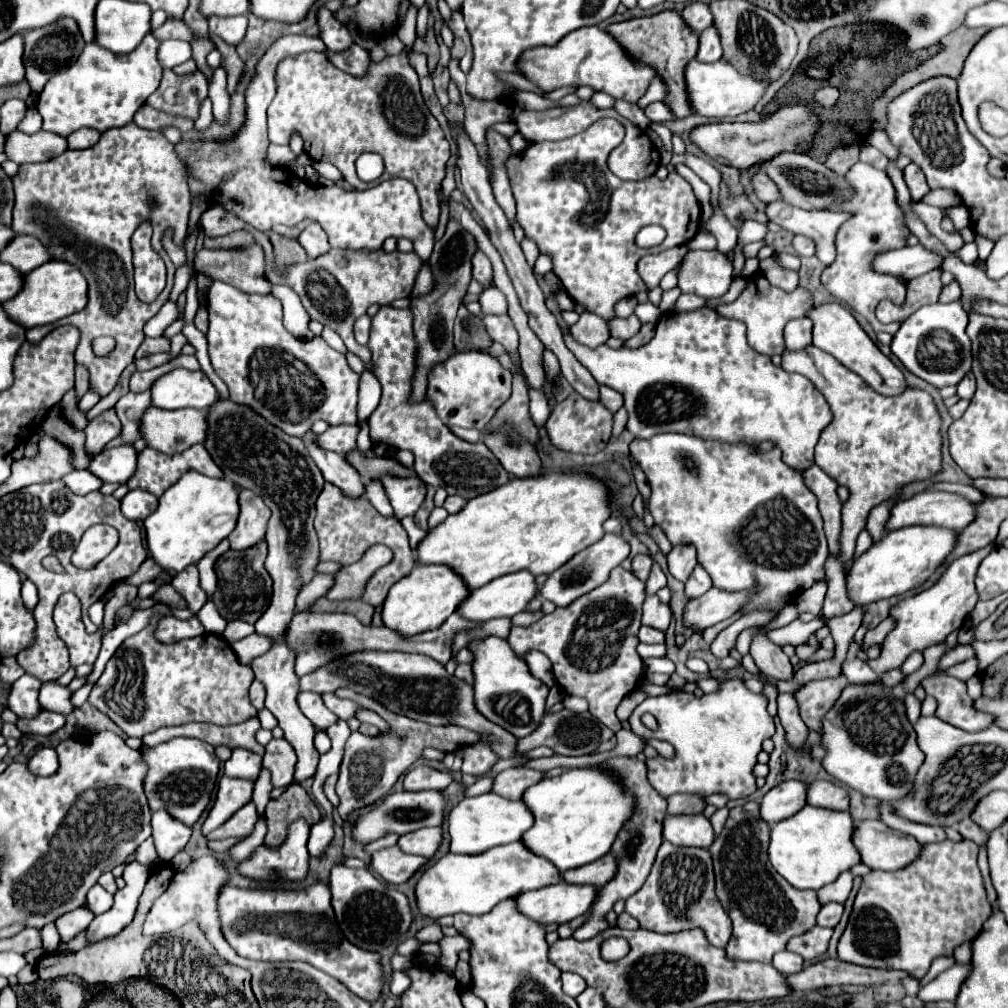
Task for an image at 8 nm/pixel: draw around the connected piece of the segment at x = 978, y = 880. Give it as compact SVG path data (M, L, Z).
M973 840L923 844L919 856L901 870L883 872L871 870L863 876L863 886L855 896L855 904L847 928L839 940L839 960L869 966L869 968L895 968L907 972L911 978L923 978L931 962L939 956L953 956L953 950L969 942L981 930L983 920L991 914L991 902L983 886L983 876L977 866L977 844Z

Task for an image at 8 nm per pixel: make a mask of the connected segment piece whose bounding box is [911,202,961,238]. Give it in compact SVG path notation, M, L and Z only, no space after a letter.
M911 202L911 210L919 216L919 220L921 220L927 228L935 230L937 236L941 236L941 238L961 238L959 232L947 234L947 232L941 230L941 218L943 218L943 216L941 216L941 208L935 208L935 206L929 206L929 204L923 204L923 202Z

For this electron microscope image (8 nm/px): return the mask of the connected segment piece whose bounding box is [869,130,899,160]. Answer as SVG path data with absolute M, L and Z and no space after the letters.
M885 130L871 132L871 134L869 134L869 144L871 144L871 146L875 146L875 148L879 148L879 150L881 150L883 154L887 154L891 160L899 156L899 154L897 154L897 150L891 146L891 142L889 142L889 138L887 138Z

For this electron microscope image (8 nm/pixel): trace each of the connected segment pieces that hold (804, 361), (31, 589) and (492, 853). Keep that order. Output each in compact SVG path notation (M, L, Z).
M815 346L803 348L803 352L785 350L781 366L787 372L797 372L797 374L807 376L827 398L831 412L833 412L833 422L821 432L821 438L815 446L815 464L819 468L823 468L823 472L827 472L833 480L837 480L837 484L847 486L849 494L851 494L849 500L843 504L843 512L841 512L843 526L841 526L841 536L839 536L839 550L837 550L837 554L829 554L827 564L825 564L827 596L823 602L823 614L825 614L825 618L835 618L835 616L843 616L843 614L851 612L855 606L849 600L847 590L845 590L845 564L853 560L855 540L857 540L859 532L865 528L869 510L873 506L877 506L879 502L891 498L905 484L915 482L915 480L929 480L933 474L939 472L939 468L941 468L941 434L939 434L941 418L927 392L907 388L899 396L891 396L891 398L881 396L875 390L867 388L867 384L857 374L847 370L831 354L827 354Z
M25 580L23 582L23 600L25 600L25 606L29 608L29 610L33 610L35 608L35 604L37 604L37 588L35 588L35 584L31 584L31 580Z
M515 842L491 848L475 856L445 854L421 874L415 886L415 898L417 898L417 910L427 918L437 920L459 912L485 914L501 900L515 898L521 892L537 890L559 882L561 882L561 872L551 862L531 854L523 846L523 842Z

